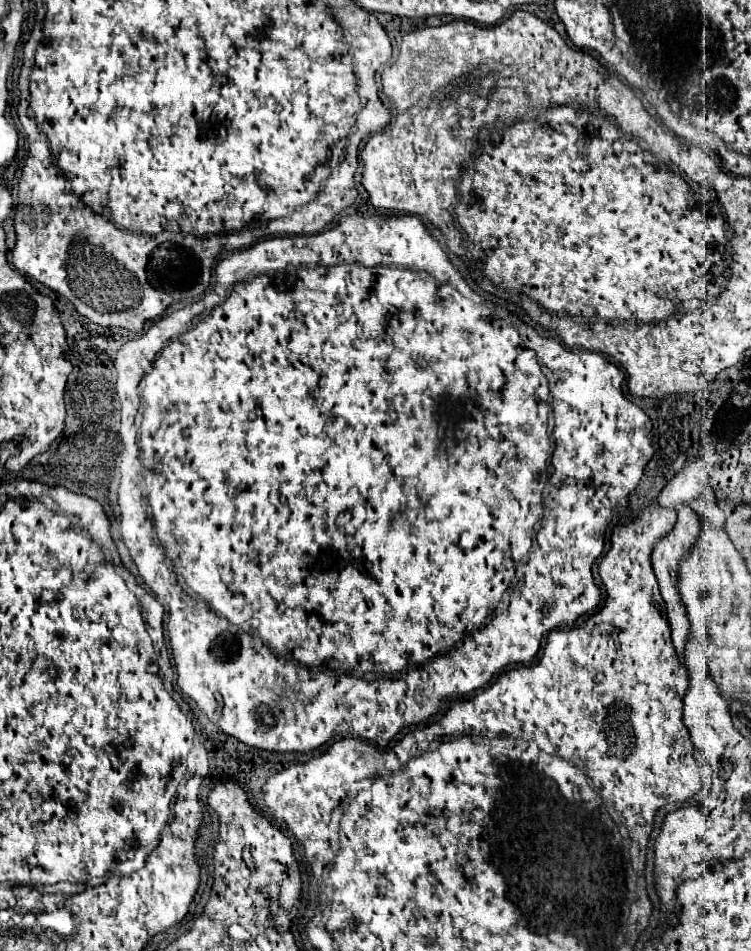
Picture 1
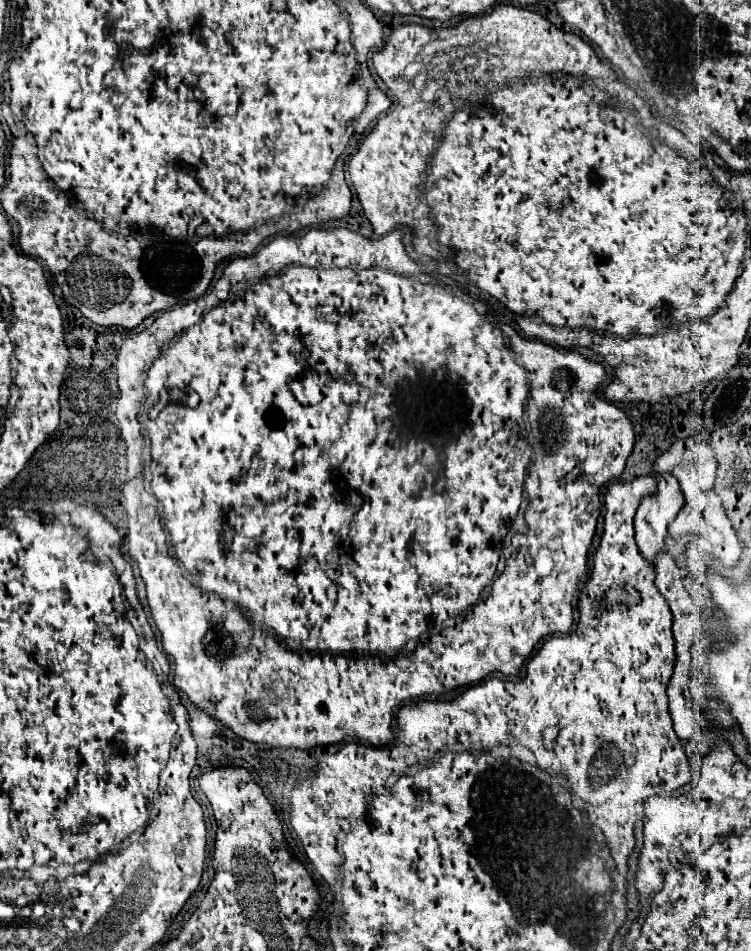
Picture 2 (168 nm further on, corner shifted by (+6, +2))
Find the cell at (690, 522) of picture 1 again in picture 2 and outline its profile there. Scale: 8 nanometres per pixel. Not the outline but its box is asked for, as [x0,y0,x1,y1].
[634,473,684,563]

